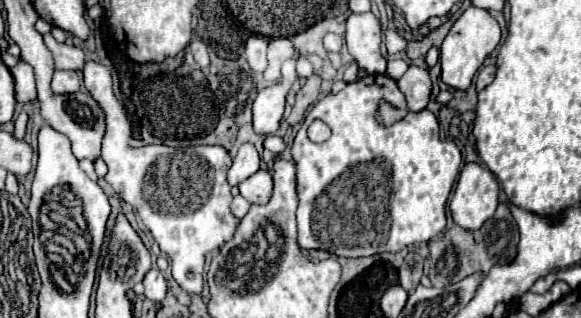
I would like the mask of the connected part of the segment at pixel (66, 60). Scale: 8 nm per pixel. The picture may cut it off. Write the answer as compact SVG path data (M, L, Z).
M51 33L43 35L43 39L55 57L55 69L73 69L73 71L83 69L85 57L83 57L83 51L79 47L67 45L67 43L57 43Z

